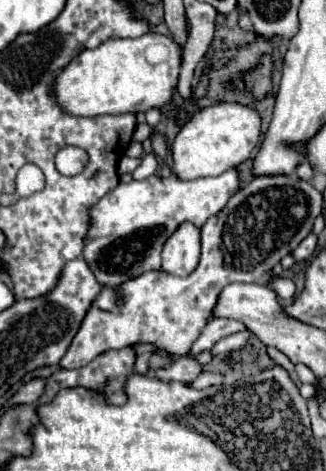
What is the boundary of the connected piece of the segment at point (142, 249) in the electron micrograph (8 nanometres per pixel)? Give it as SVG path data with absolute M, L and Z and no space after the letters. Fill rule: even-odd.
M236 167L218 177L200 177L192 181L180 181L174 175L160 179L152 175L144 181L120 183L112 189L96 207L92 207L92 225L86 235L86 247L82 257L90 263L100 285L120 285L124 279L160 269L160 251L164 239L182 223L190 221L202 227L204 221L220 213L228 199L240 185L240 173Z

